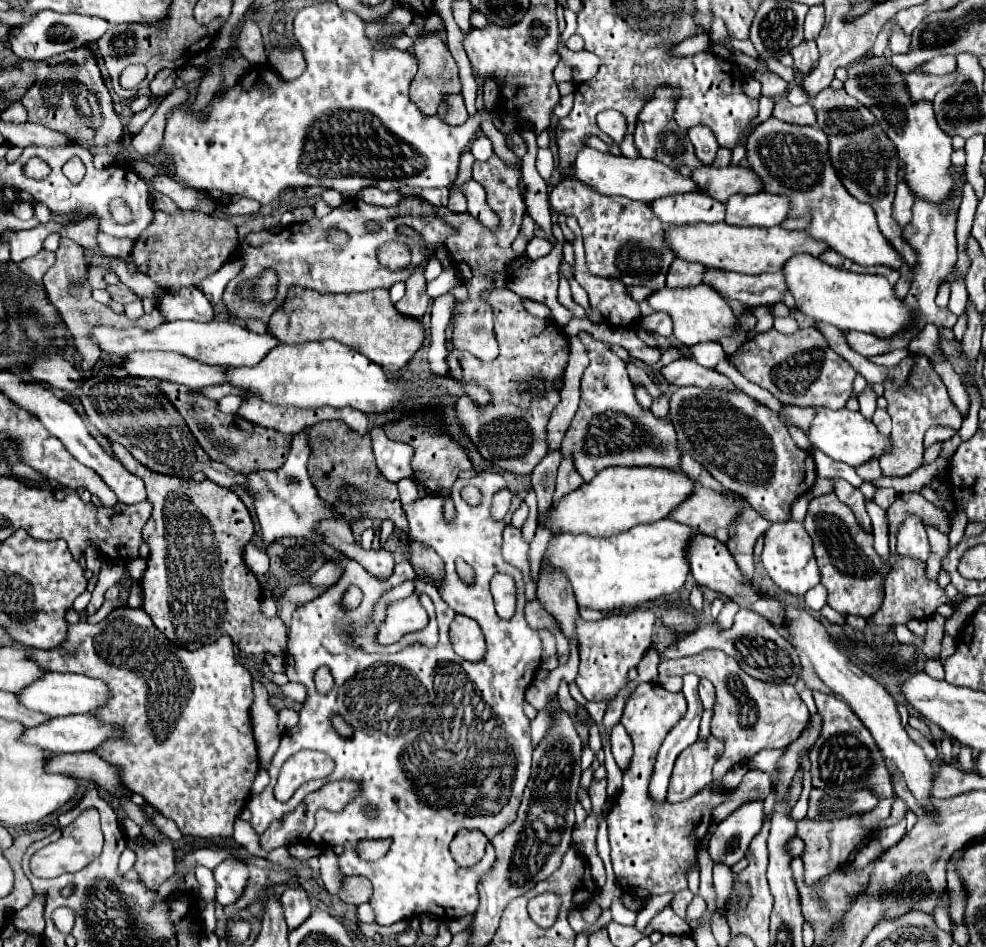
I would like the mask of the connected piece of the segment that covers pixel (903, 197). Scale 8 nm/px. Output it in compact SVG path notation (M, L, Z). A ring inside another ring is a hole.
M899 181L897 183L897 195L895 195L895 203L893 203L893 217L905 227L911 223L911 209L913 209L913 193L909 189L909 185L905 181Z

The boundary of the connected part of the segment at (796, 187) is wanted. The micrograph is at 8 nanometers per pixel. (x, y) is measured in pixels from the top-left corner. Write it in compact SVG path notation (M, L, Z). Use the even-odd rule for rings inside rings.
M779 119L761 123L747 143L747 159L751 169L765 183L765 191L781 193L791 199L791 217L801 217L811 211L813 221L809 235L829 243L831 249L851 259L857 265L885 265L895 271L901 269L903 259L885 239L877 227L875 211L845 191L831 161L827 135L817 127L797 127Z

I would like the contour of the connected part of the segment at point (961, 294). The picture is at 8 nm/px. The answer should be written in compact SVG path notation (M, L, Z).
M955 277L951 281L951 299L949 299L949 311L953 311L953 315L961 315L965 311L965 303L967 303L967 289L963 283L963 277Z

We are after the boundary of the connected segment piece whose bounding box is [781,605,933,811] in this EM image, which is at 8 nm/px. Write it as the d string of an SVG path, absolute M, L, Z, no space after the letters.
M785 605L785 613L789 615L789 627L787 627L787 631L781 629L781 633L789 635L789 641L809 657L819 679L855 711L855 715L871 731L871 735L877 741L885 759L889 759L903 773L905 783L907 783L909 791L913 793L913 797L917 799L917 803L925 811L933 811L933 803L931 803L933 797L929 795L929 787L933 787L933 763L925 757L923 749L907 735L905 727L901 725L895 699L885 691L885 687L881 687L861 667L857 667L855 663L849 663L849 657L841 651L841 647L827 635L825 627L819 621L815 621L809 613L805 613L801 609L793 609L789 605Z

